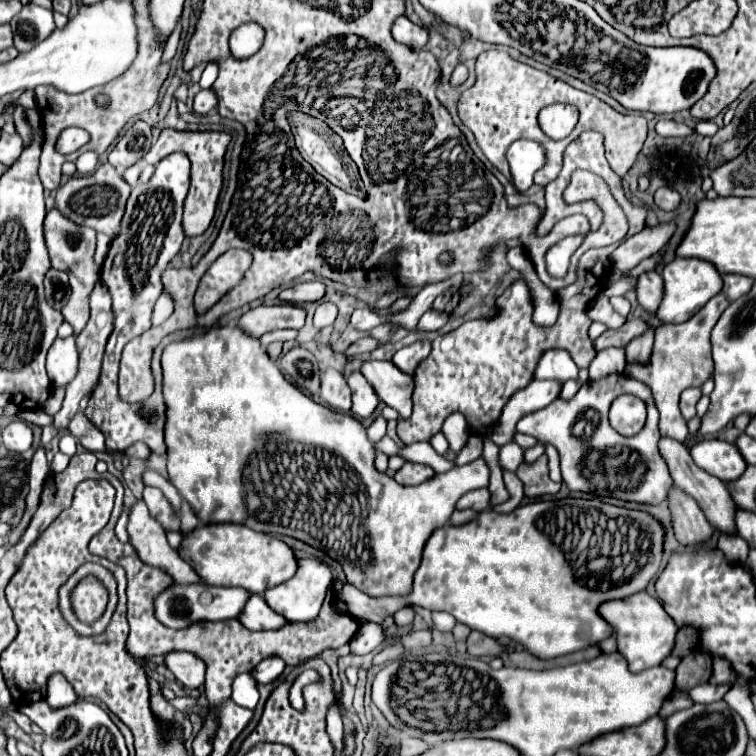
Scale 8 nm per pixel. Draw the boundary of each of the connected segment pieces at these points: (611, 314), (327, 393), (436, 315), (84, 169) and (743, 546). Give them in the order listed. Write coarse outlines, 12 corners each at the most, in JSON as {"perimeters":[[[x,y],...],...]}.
{"perimeters":[[[602,293],[590,303],[588,317],[608,329],[622,327],[626,317],[612,309]],[[336,369],[324,371],[320,397],[334,411],[352,411],[350,387]],[[428,310],[418,321],[421,331],[436,331],[448,322],[448,314]],[[88,151],[76,161],[80,175],[90,175],[96,169],[98,155]],[[720,535],[728,563],[744,565],[750,551],[740,535]]]}

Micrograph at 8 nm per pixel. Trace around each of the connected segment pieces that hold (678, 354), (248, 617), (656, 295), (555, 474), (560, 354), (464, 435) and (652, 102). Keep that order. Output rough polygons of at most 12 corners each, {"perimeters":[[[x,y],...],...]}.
{"perimeters":[[[718,293],[692,319],[660,325],[648,383],[662,437],[686,441],[678,399],[714,365],[710,333],[730,301]],[[252,595],[240,621],[250,631],[276,631],[276,615],[262,595]],[[656,271],[638,277],[638,303],[656,313],[664,295]],[[546,445],[550,479],[562,481],[560,477],[560,455],[556,447]],[[566,351],[542,355],[536,379],[578,379],[578,367]],[[448,415],[442,433],[460,453],[470,435],[464,415]],[[640,47],[642,75],[596,81],[630,111],[690,109],[716,65],[698,47]]]}

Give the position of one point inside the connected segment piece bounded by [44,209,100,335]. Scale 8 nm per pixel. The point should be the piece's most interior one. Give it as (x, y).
(71, 248)

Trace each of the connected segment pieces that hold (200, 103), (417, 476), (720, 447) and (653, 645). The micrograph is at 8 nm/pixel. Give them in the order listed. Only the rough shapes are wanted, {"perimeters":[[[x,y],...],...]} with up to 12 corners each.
{"perimeters":[[[202,89],[194,97],[194,111],[208,113],[218,103],[216,91]],[[406,461],[394,479],[400,485],[420,485],[432,477],[430,465]],[[716,437],[696,443],[698,467],[734,481],[746,463],[734,443]],[[646,591],[600,605],[630,671],[662,665],[678,625]]]}

